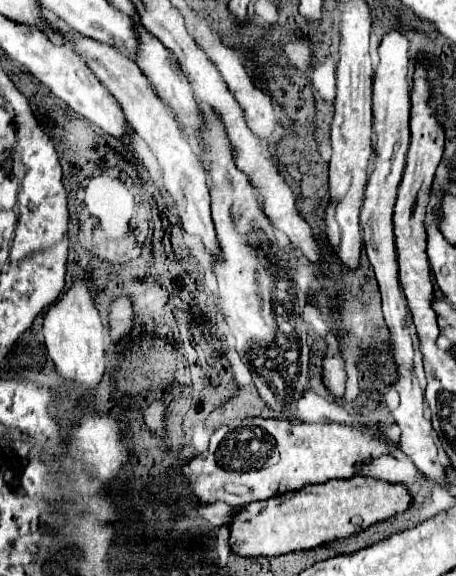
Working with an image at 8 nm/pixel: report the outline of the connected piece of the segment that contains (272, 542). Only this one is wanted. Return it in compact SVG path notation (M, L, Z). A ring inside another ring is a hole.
M353 476L349 480L329 480L325 484L311 484L295 492L285 492L281 496L261 500L261 502L251 502L243 506L243 510L233 518L231 522L231 550L239 556L277 556L277 554L287 554L287 552L297 552L297 550L311 550L323 544L329 544L339 538L347 538L351 534L357 534L371 524L383 522L393 518L395 514L405 512L413 502L413 496L403 484L391 484L381 478L373 476Z

